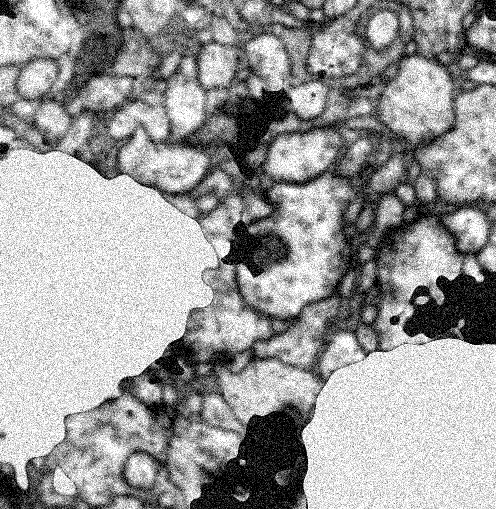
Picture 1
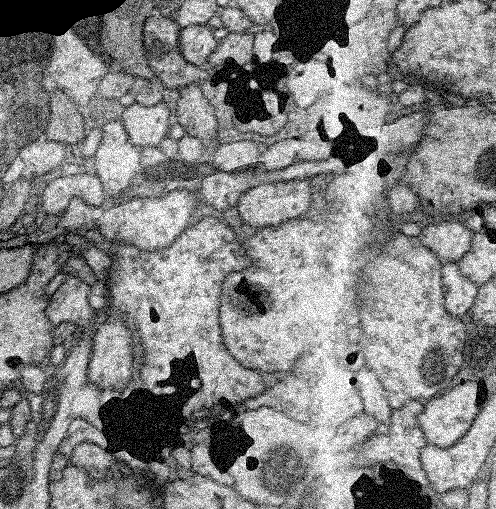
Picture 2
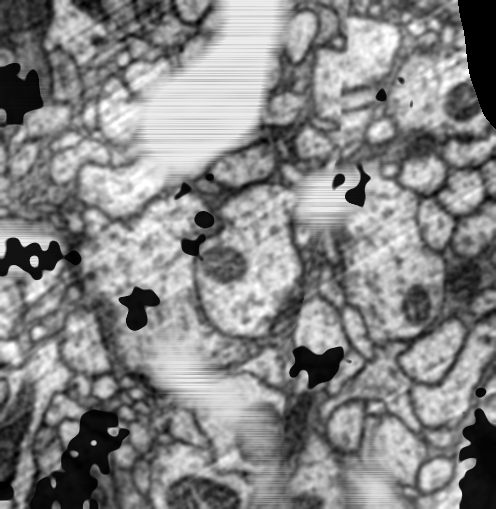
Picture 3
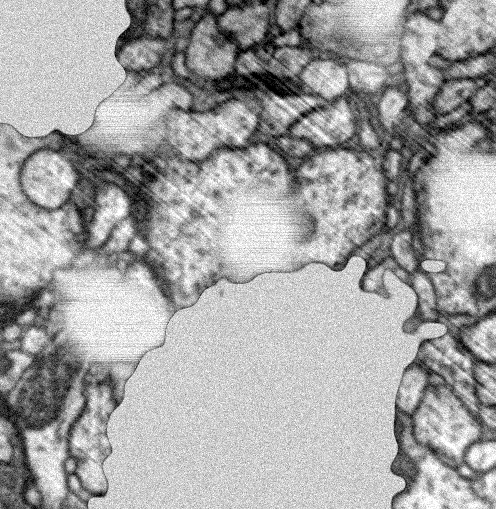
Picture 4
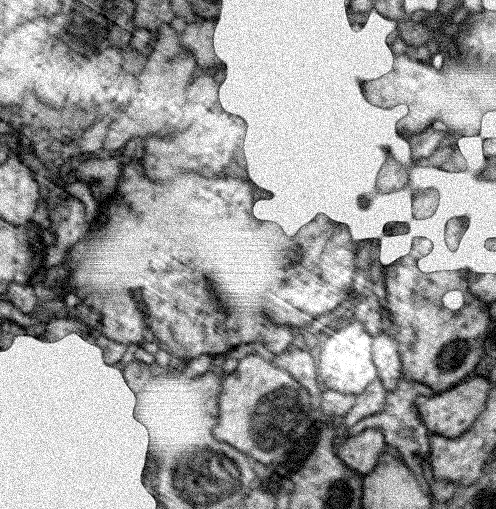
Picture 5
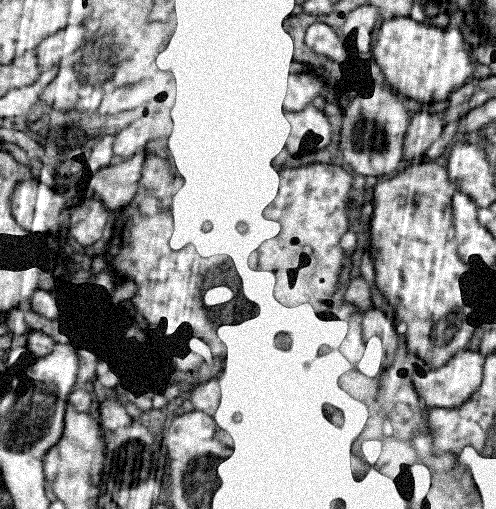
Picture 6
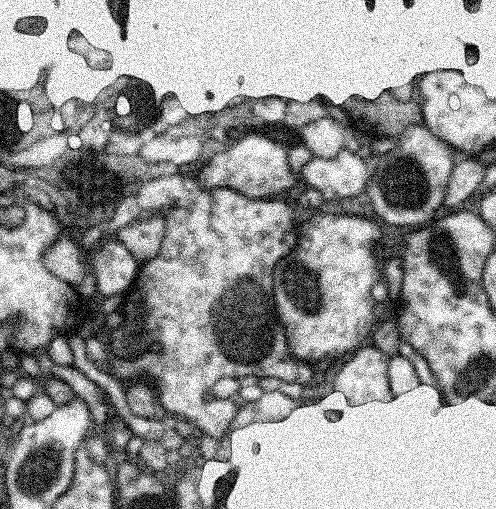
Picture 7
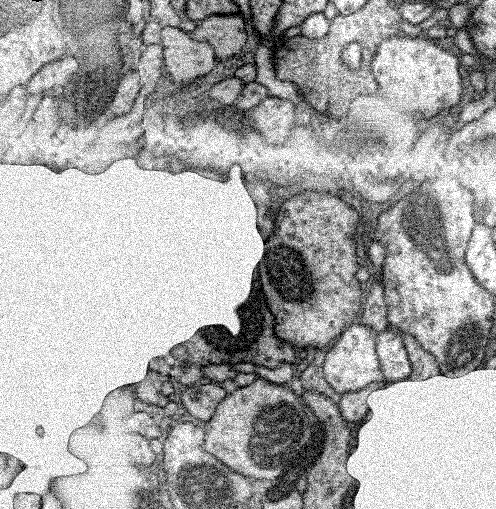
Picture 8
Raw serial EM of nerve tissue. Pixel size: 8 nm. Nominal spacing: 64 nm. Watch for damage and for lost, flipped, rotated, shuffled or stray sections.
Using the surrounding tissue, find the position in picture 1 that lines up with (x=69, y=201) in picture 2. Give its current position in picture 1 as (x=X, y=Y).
(x=136, y=130)

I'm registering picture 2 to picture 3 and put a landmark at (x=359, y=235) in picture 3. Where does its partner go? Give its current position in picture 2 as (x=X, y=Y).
(x=380, y=291)

